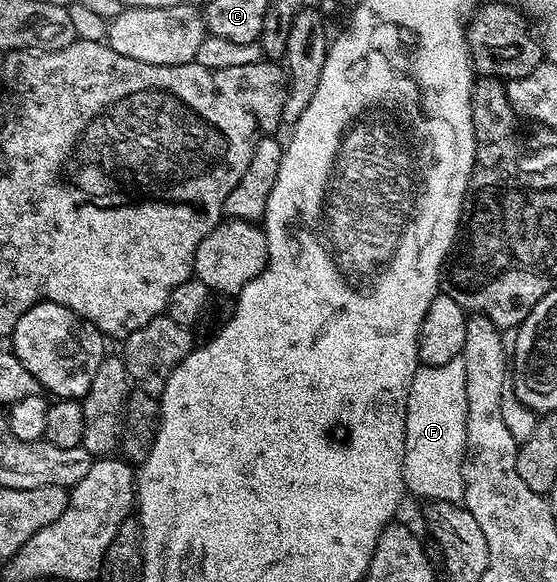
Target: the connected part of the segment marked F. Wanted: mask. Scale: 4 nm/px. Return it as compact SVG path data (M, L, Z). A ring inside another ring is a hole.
M463 357L437 366L421 365L412 377L406 408L406 440L404 441L404 485L409 495L417 494L428 502L463 503L464 448L466 436L466 368Z

